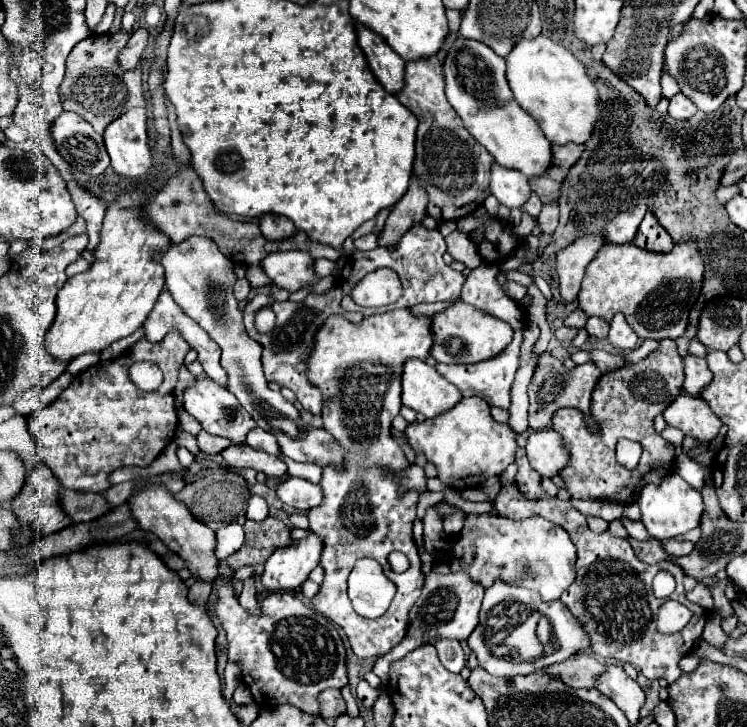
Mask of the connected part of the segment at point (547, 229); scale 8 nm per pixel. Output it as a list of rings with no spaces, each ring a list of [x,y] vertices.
[[[543,206],[539,214],[539,228],[543,234],[553,234],[557,228],[557,216],[559,216],[559,206]]]

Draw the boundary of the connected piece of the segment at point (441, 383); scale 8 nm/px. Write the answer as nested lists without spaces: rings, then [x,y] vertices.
[[[421,360],[405,362],[403,368],[403,404],[423,414],[437,418],[461,402],[459,388],[447,382],[433,366]]]

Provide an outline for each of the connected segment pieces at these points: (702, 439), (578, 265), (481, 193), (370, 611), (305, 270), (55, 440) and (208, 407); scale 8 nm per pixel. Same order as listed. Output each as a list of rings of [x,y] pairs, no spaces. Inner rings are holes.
[[[689,394],[677,396],[675,402],[663,412],[663,416],[669,426],[679,428],[685,436],[691,436],[695,440],[695,446],[687,452],[689,458],[705,452],[723,426],[719,416],[703,398],[693,398]]]
[[[583,236],[557,254],[557,274],[561,282],[561,304],[569,304],[577,298],[583,272],[603,246],[601,236]]]
[[[437,56],[407,62],[405,70],[405,88],[397,94],[397,100],[407,106],[419,120],[417,128],[417,142],[415,142],[415,162],[413,162],[413,176],[419,178],[419,184],[425,188],[429,196],[427,204],[427,216],[433,216],[437,222],[443,220],[459,220],[463,216],[473,214],[483,200],[491,194],[489,190],[489,176],[491,176],[491,154],[465,130],[461,118],[453,110],[453,106],[445,98],[445,78],[443,78],[443,66],[437,60]]]
[[[359,560],[349,574],[349,598],[359,616],[379,618],[389,608],[395,592],[396,586],[385,576],[382,566],[375,560]]]
[[[273,252],[263,260],[263,270],[277,288],[287,292],[307,288],[313,294],[325,294],[337,280],[333,276],[317,276],[313,266],[315,260],[307,252]]]
[[[171,330],[161,344],[151,344],[143,338],[133,348],[129,348],[125,354],[121,354],[119,358],[95,364],[95,372],[85,370],[85,372],[77,374],[73,378],[71,386],[65,388],[53,404],[49,404],[29,416],[27,426],[29,426],[29,432],[35,440],[35,444],[37,444],[37,454],[55,472],[55,476],[63,484],[63,488],[71,488],[77,492],[103,494],[103,490],[107,490],[107,486],[111,486],[109,474],[113,470],[123,468],[123,466],[145,468],[161,454],[161,450],[175,436],[177,412],[175,412],[173,394],[175,384],[177,384],[177,372],[179,372],[179,366],[183,364],[187,350],[189,350],[189,346],[187,346],[185,338],[181,338],[181,334],[175,334],[175,330]],[[137,360],[149,360],[161,368],[165,380],[159,390],[141,392],[129,380],[129,366],[135,364]]]
[[[197,378],[193,382],[193,386],[189,386],[183,392],[183,408],[201,422],[203,430],[215,434],[215,436],[223,436],[229,438],[233,444],[243,444],[247,434],[255,428],[255,420],[249,416],[249,412],[239,404],[239,400],[225,390],[223,386],[219,386],[217,382],[213,382],[211,378]]]

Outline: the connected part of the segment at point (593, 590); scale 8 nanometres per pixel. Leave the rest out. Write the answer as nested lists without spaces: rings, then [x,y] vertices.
[[[517,448],[515,464],[519,468],[515,482],[509,486],[509,490],[503,490],[497,496],[495,508],[501,516],[511,518],[511,520],[525,520],[533,514],[543,516],[569,532],[573,544],[577,546],[577,556],[579,556],[577,578],[561,596],[561,600],[579,620],[583,630],[587,630],[591,650],[605,660],[629,662],[637,666],[639,672],[643,672],[647,680],[665,678],[669,684],[675,682],[681,676],[681,670],[679,670],[681,658],[685,658],[693,650],[697,638],[703,632],[707,610],[695,608],[695,620],[691,620],[689,626],[685,626],[679,634],[669,634],[669,636],[661,634],[657,630],[657,610],[665,600],[659,600],[653,596],[651,582],[659,570],[667,570],[677,580],[677,588],[669,598],[689,606],[689,600],[685,598],[685,590],[681,584],[681,568],[673,562],[659,562],[653,566],[643,564],[635,556],[627,540],[615,538],[609,532],[603,532],[603,534],[591,532],[587,526],[587,518],[579,510],[575,510],[565,500],[549,496],[541,488],[541,476],[535,474],[535,470],[531,470],[523,448]]]

